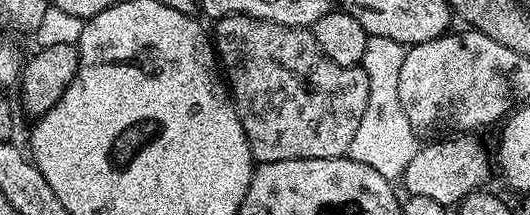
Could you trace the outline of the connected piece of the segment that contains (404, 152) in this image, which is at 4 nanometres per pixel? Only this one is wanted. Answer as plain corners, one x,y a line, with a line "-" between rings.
369,36
368,41
366,42
366,54
364,55
362,61
362,67
365,74
368,76
368,81
370,82
370,98
366,102
366,114
362,114
362,122
358,126
358,134
354,134
354,142
350,142
350,146
348,147
348,151
346,153
347,159
357,160
366,166
370,166
374,170
378,170
378,174
382,174
390,182
396,182
396,179
398,179
399,176
401,178
405,175
407,166
410,164
410,160
414,158
418,149
418,142
416,142
416,140
418,140
418,133
416,133
416,131
414,131
414,129
410,126
408,116
404,112
404,107
400,101
400,95
398,94
398,78
400,77
400,71
402,70
402,62
404,61
405,51
405,45
394,42
390,38
382,38
381,36

